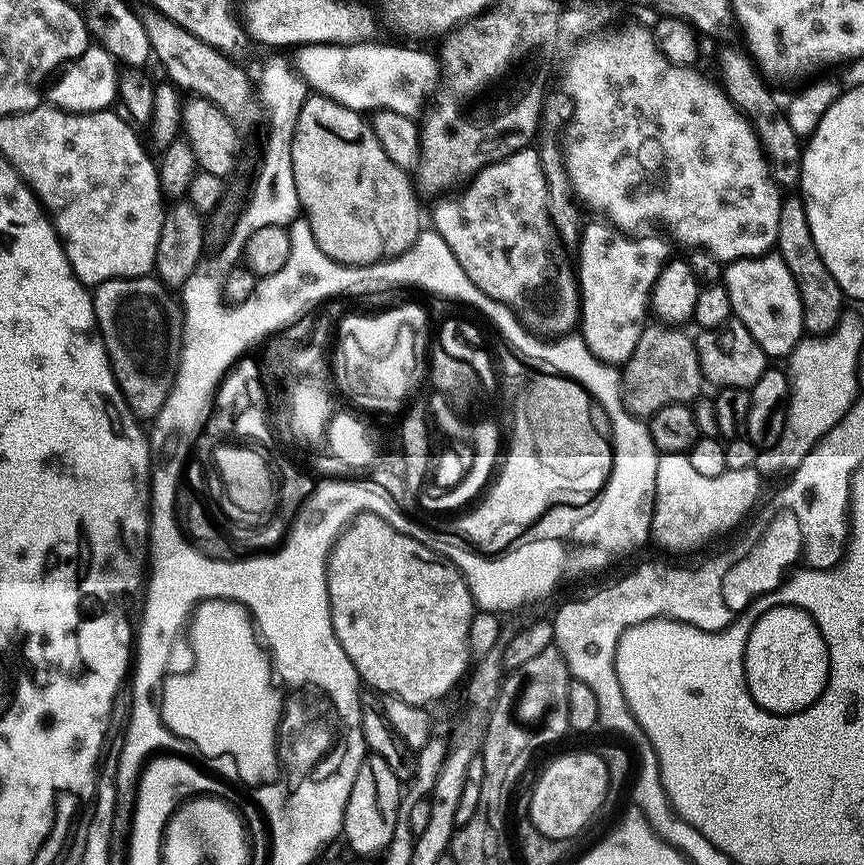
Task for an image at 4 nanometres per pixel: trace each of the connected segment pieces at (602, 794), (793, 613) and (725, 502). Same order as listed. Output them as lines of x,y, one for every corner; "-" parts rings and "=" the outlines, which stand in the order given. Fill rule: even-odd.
599,751
593,752
568,752
557,760
552,760
544,768
544,773
536,780
532,788
532,801
528,804
527,819
542,834
546,834
552,840
567,842
571,836
576,836
596,816
596,811
604,804
604,799
609,799
608,775
606,774
606,762
602,762
=
780,600
780,604
764,604
764,608
760,608
756,616
752,616
752,624
748,624
748,632
744,632
744,644
740,644
740,657
744,659
744,665
740,668
740,680
744,680
744,688
748,688
748,696
752,696
752,688
772,688
772,692
764,692
764,696
788,696
788,700
796,696
796,704
788,704
788,712
776,712
776,720
804,720
804,712
808,712
808,708
816,708
816,704
820,704
820,696
828,696
828,684
832,684
832,660
828,660
828,651
824,649
827,645
828,632
820,632
816,622
816,612
812,612
812,608
804,608
804,604
796,604
796,600
-
800,668
816,668
816,672
824,668
824,676
812,676
812,672
804,676
=
663,454
658,462
656,475
656,501
652,511
652,534
654,542
682,540
682,546
692,548
694,542
702,540
702,532
708,526
718,531
718,526
730,522
735,515
745,510
750,503
762,496
762,477
755,468
726,471
718,478
706,478
690,466
687,455

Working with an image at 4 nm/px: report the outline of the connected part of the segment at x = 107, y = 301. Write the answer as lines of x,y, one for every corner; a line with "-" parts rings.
152,274
128,276
125,280
107,280
95,285
92,292
92,309
96,315
95,331
104,343
116,385
124,395
124,401
141,422
155,421
167,396
171,394
172,381
176,379
178,353
182,348
181,305
164,295
168,295
164,285

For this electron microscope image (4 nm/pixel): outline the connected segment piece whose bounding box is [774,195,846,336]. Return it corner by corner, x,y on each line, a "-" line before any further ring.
799,195
783,197
778,214
778,234
775,251
786,262
794,282
798,286
798,294
804,309
805,333
820,336
833,332
840,321
840,315
846,308
844,292
834,282
834,274
826,270
826,262
822,262
822,254
818,254
818,246
814,246
814,238
810,234
810,222
804,209
803,199

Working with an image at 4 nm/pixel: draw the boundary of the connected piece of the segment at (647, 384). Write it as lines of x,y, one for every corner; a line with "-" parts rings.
670,326
655,327
645,327
638,338
638,346
634,346
634,354
630,354
620,373
624,405
632,415
641,418
651,418
664,406
688,404
701,395
702,373
695,339
691,335
688,337
684,330

